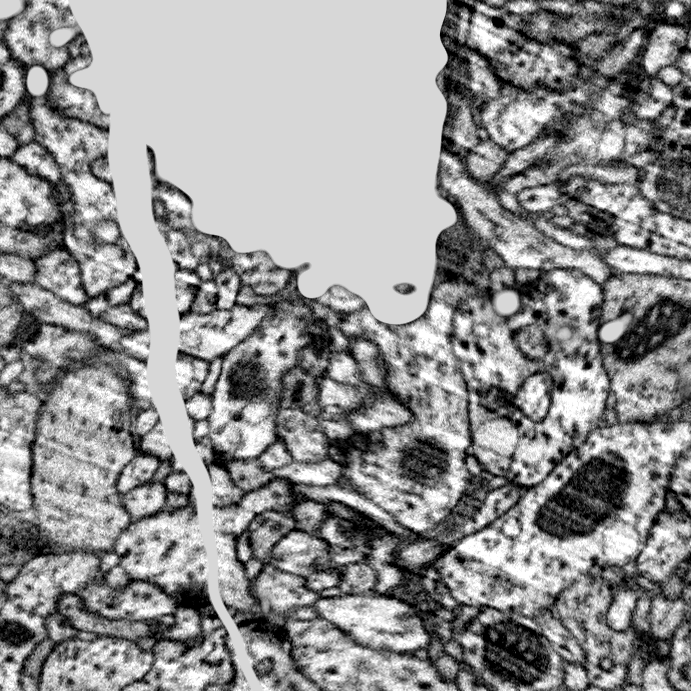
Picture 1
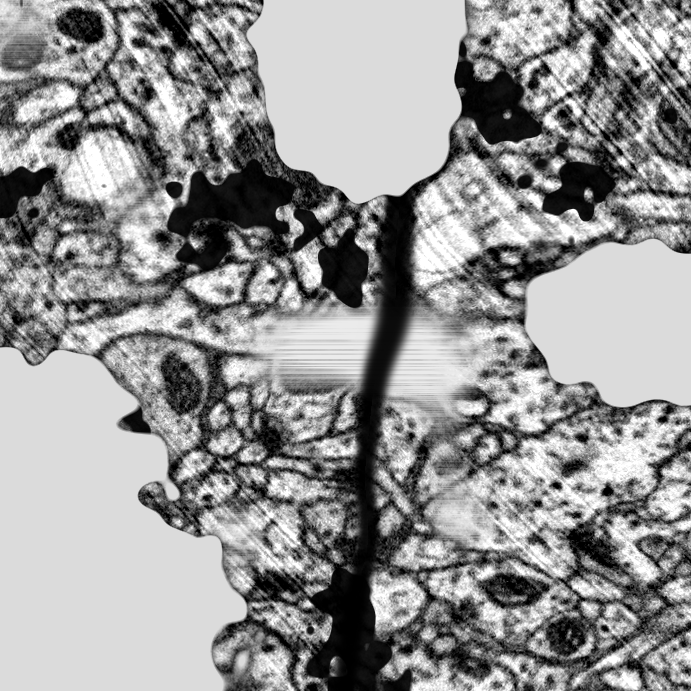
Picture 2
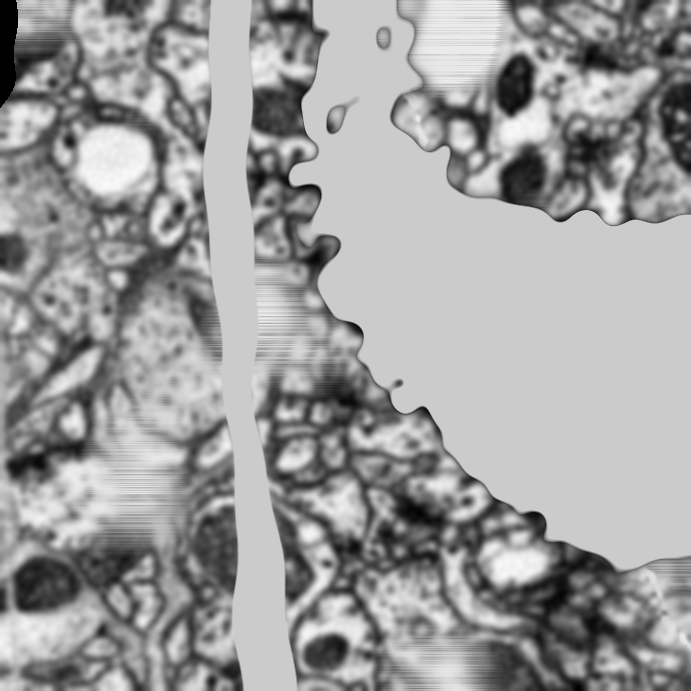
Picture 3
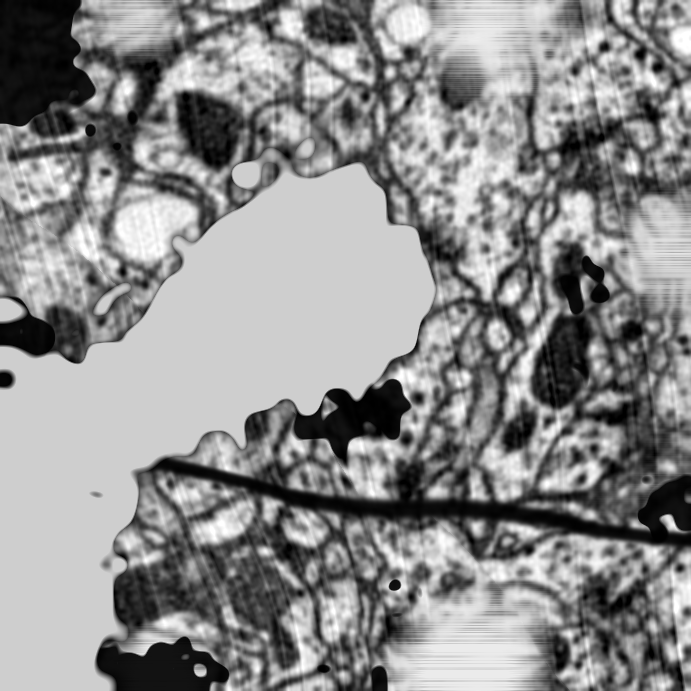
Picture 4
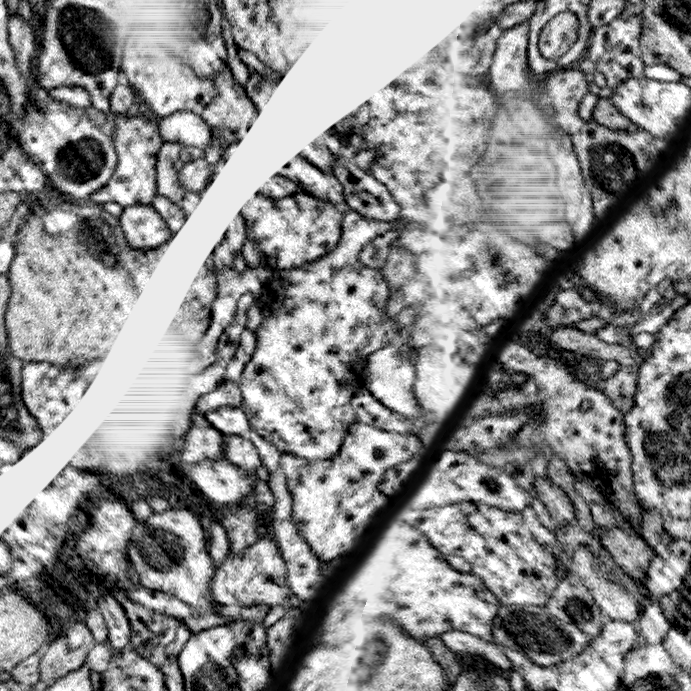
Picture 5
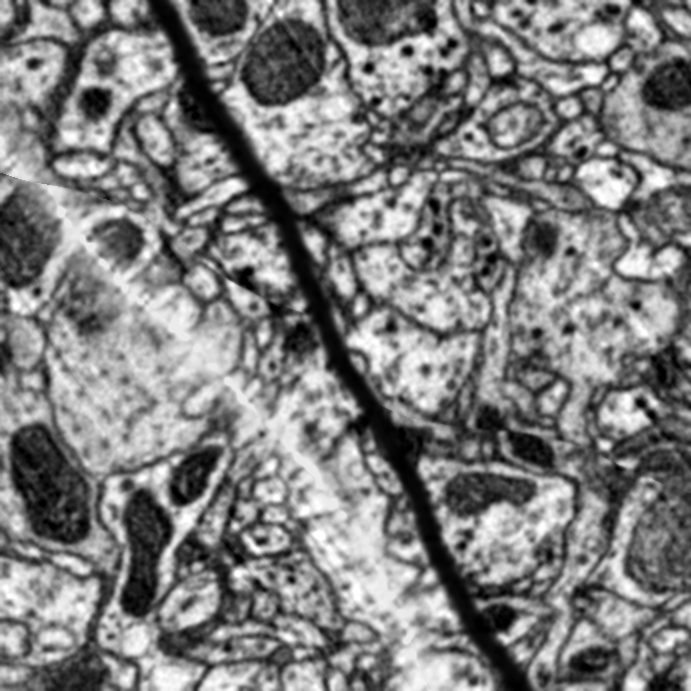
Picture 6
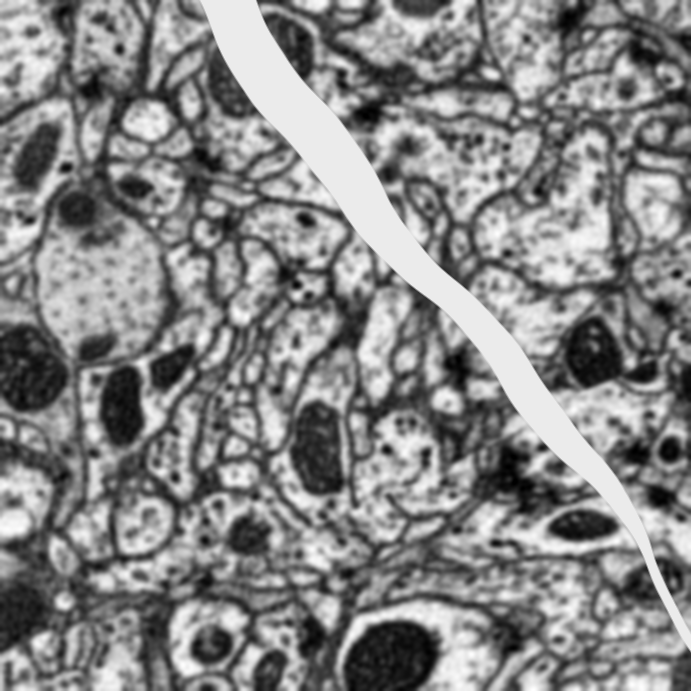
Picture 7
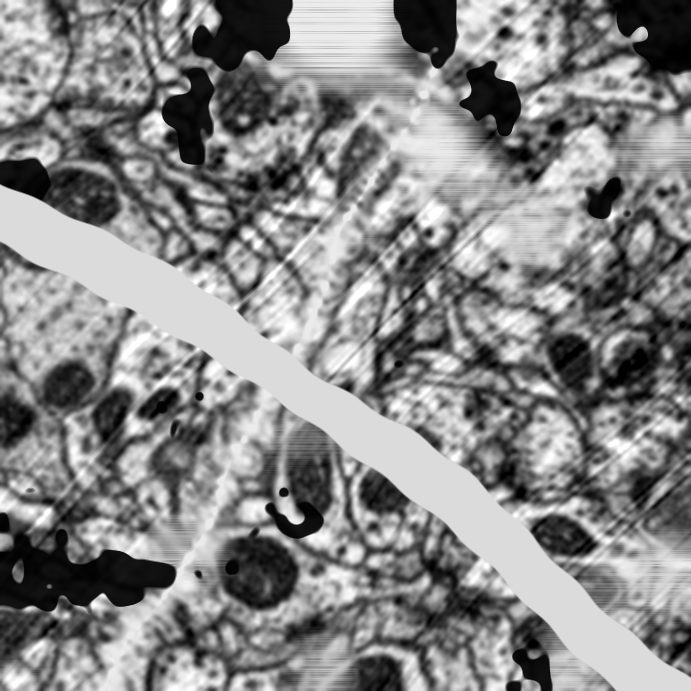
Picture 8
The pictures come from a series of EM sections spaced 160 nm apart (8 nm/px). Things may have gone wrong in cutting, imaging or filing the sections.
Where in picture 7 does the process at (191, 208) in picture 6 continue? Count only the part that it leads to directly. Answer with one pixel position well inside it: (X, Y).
(274, 164)

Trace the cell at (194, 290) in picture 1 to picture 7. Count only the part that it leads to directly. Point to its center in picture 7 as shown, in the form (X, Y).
(126, 401)

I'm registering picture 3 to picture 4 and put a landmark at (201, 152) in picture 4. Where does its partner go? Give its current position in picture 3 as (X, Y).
(141, 85)

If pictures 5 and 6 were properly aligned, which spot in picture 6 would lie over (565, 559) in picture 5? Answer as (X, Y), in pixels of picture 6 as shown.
(544, 663)

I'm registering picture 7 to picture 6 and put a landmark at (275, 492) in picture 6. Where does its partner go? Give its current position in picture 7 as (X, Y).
(236, 417)

